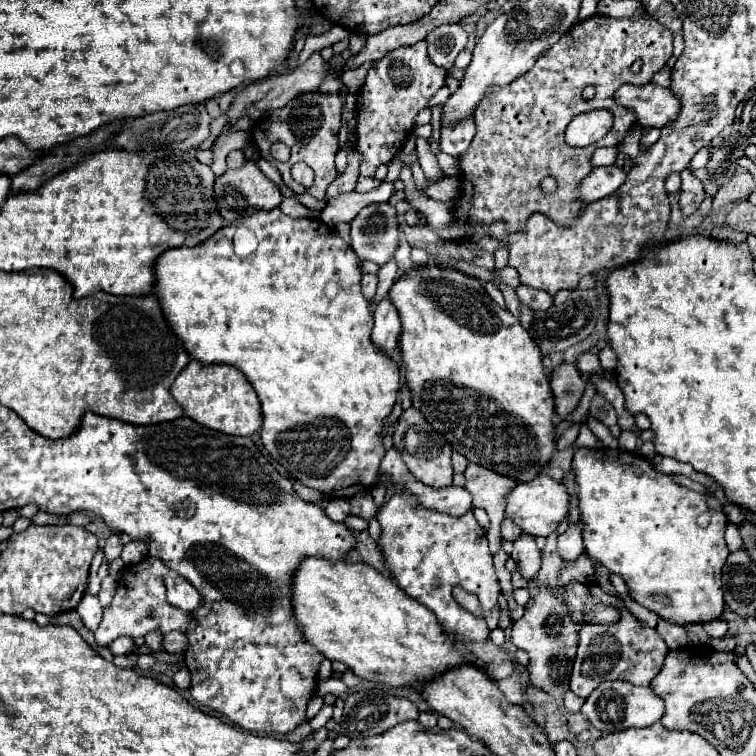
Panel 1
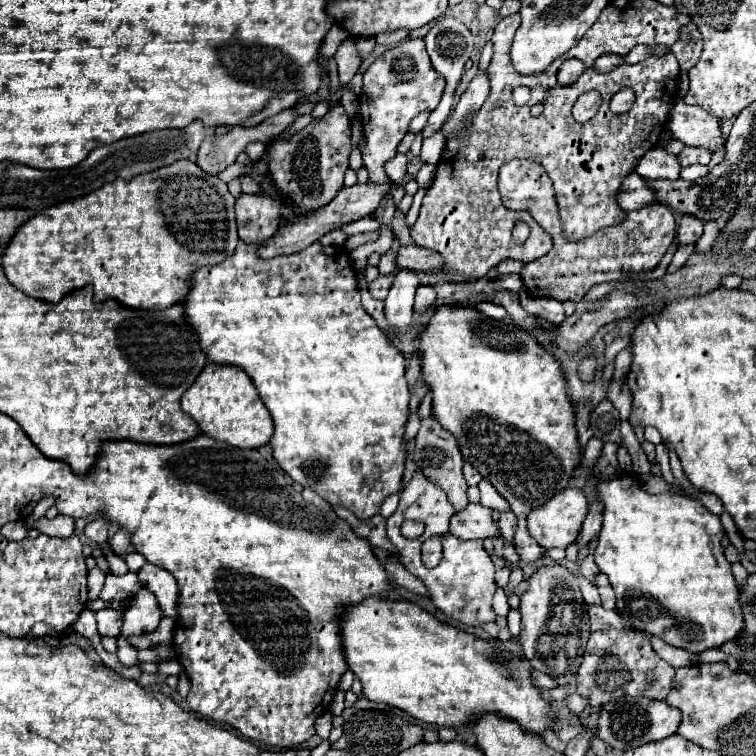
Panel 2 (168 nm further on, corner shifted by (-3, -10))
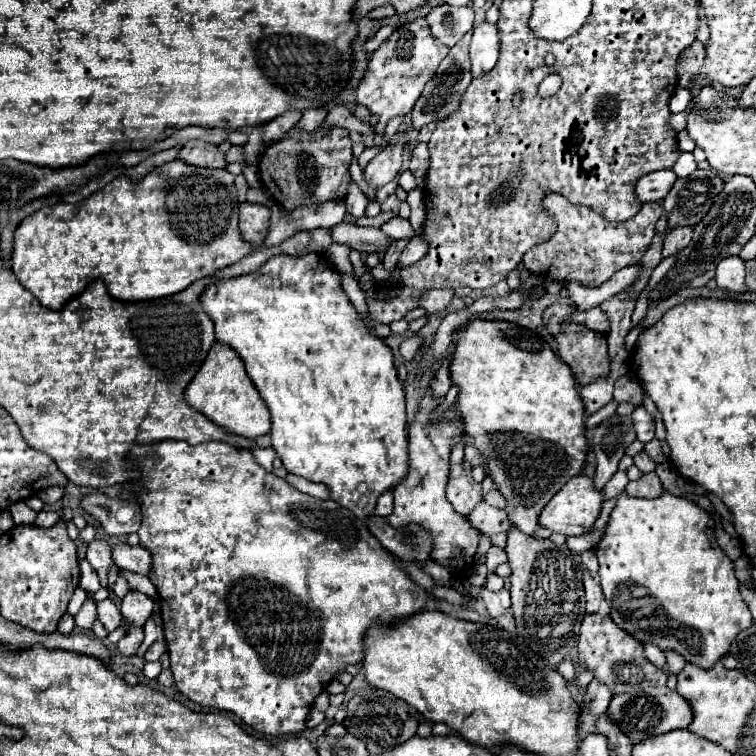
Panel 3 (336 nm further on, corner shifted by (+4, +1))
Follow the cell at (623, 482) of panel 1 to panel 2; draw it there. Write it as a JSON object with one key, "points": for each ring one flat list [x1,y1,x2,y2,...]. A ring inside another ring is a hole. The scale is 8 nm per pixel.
{"points":[[620,473,608,481,598,481,596,491,604,505,604,521,594,559,616,591,616,609,624,623,636,631,658,635,666,643,684,647,692,653,720,647,736,639,742,631,742,611,738,603,738,585,724,557,722,539,726,533,720,517,686,495,646,493,634,473]]}

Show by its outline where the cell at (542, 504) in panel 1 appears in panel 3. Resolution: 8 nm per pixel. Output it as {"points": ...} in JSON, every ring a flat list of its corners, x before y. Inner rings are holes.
{"points":[[581,474,581,476,575,476,571,482,567,482,551,498,551,502,543,508,543,512,539,516,539,524,553,530,553,532,561,532,565,536,581,536,593,528,595,520,599,518,601,504,603,504,603,492,595,488,595,484,589,476]]}

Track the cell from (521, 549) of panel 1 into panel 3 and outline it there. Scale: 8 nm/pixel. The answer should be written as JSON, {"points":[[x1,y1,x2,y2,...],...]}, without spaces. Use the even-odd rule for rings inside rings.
{"points":[[473,320,457,332,457,348,451,356,451,380,459,386,459,412,465,422,467,440,487,456,489,476,507,500,509,520,525,534,533,534,545,504,571,480,579,476,589,444,585,430,585,404,571,368,535,332,511,322]]}

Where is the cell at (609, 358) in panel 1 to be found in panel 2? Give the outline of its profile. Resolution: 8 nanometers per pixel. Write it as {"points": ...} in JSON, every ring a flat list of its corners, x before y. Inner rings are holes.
{"points":[[624,349,616,355,616,359,614,359,614,379,624,379,626,377,626,373,630,369,630,359,632,359,632,355,630,355,628,349]]}

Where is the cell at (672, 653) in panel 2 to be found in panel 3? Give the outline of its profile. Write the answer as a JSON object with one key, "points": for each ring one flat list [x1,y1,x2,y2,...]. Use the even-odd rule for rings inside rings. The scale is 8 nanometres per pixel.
{"points":[[665,652,665,656,667,656,667,672,669,674,679,674,685,666,685,658,679,656,677,652]]}

